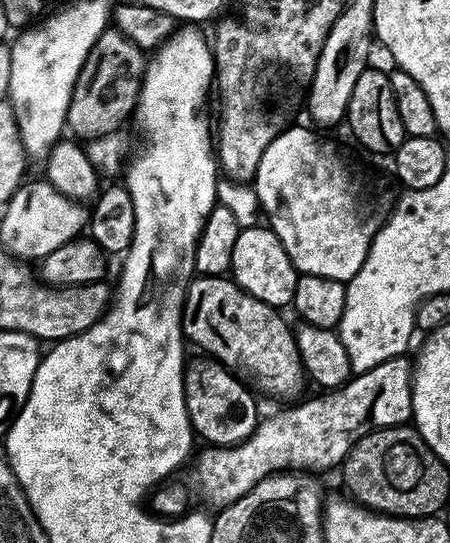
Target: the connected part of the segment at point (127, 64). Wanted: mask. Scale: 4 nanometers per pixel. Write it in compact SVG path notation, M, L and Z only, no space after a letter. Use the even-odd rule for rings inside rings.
M115 29L104 31L102 37L98 37L94 49L90 49L82 65L82 73L78 73L78 81L70 97L67 130L73 131L72 135L80 141L106 137L121 130L125 126L123 123L133 118L136 103L140 100L145 66L145 51L130 41L130 37Z

